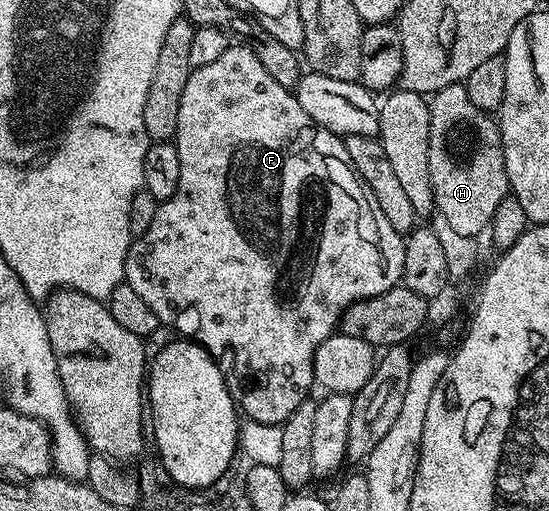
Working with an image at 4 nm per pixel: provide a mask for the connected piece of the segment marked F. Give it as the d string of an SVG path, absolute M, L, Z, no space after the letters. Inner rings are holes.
M230 45L219 58L211 61L211 65L194 67L189 72L187 85L183 88L183 101L179 101L179 125L175 136L181 162L179 185L170 199L158 202L155 221L151 221L147 233L136 236L129 244L125 282L135 289L135 293L139 293L139 297L143 297L143 301L147 301L147 305L151 305L164 326L166 323L174 327L178 336L192 339L214 357L225 355L223 363L229 374L227 386L246 420L254 419L263 425L280 425L310 394L309 386L312 388L315 383L313 354L329 335L338 330L341 314L353 303L367 297L379 297L379 293L387 293L387 289L401 283L405 241L402 236L393 233L391 225L379 218L369 192L349 159L344 138L311 121L311 117L303 113L303 105L299 105L296 94L290 88L279 85L279 81L263 69L263 61L255 57L252 46L244 46Z

